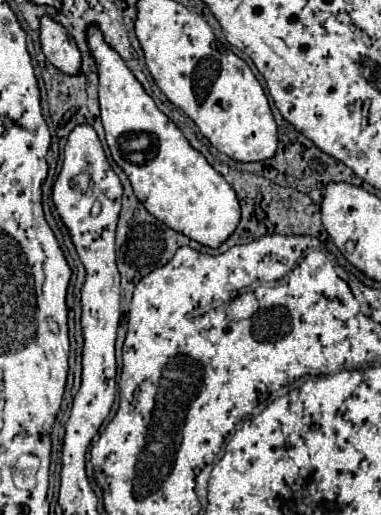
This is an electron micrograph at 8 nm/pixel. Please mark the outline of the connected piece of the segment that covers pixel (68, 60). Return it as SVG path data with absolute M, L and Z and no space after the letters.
M44 16L40 24L42 24L40 44L42 52L46 54L46 60L68 76L80 74L80 64L82 64L80 50L74 44L74 40L68 36L66 28L48 16Z

